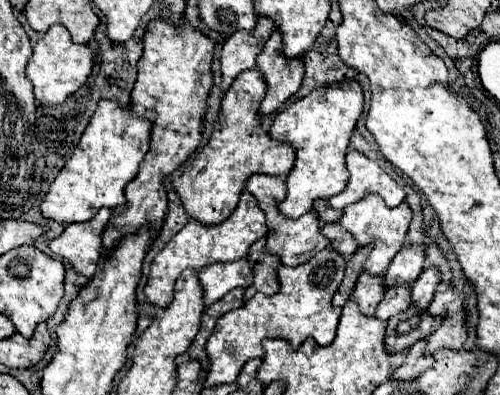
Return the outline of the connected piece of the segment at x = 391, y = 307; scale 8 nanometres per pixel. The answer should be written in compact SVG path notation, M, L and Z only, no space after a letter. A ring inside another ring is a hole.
M411 285L389 287L385 291L381 305L377 305L377 309L375 309L375 317L381 321L389 321L397 313L405 311L409 307L409 295L411 295Z

